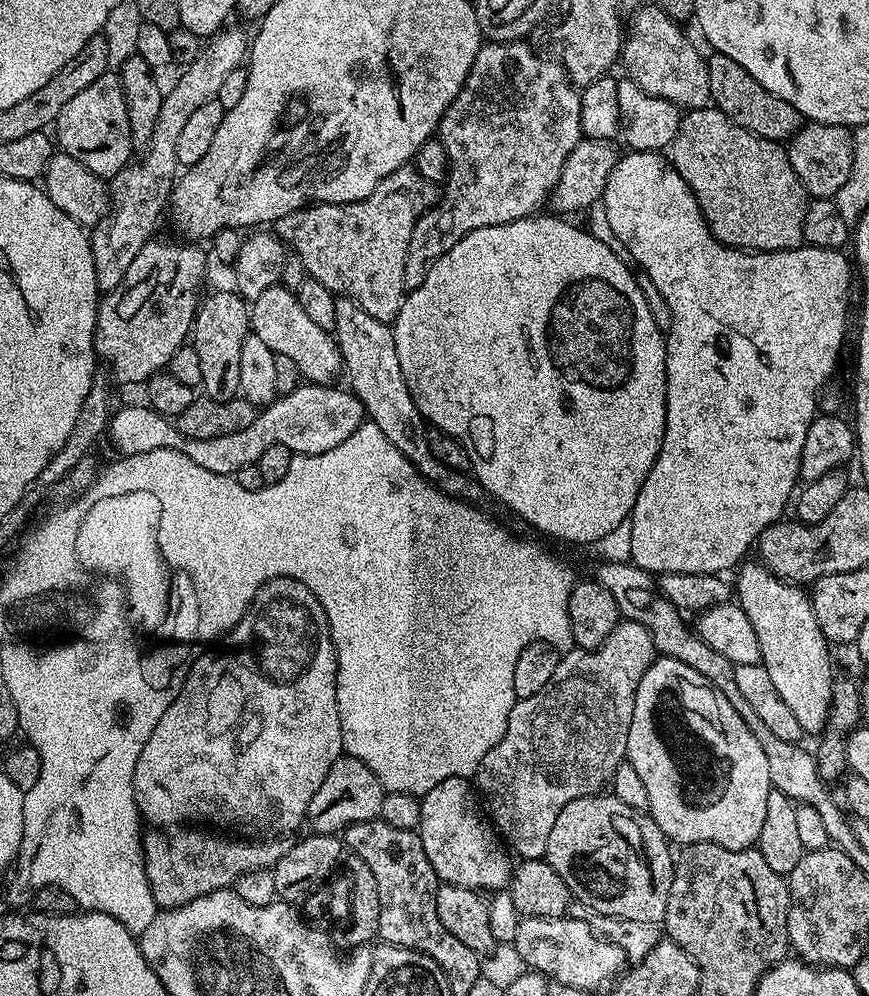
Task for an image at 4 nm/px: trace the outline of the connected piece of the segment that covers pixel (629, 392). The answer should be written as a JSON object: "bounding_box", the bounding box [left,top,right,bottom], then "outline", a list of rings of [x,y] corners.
{"bounding_box":[392,214,666,546],"outline":[[[556,214],[544,215],[527,216],[502,226],[486,226],[466,234],[454,250],[442,254],[442,258],[432,264],[423,282],[405,295],[392,333],[406,386],[410,386],[410,394],[418,410],[433,429],[445,436],[453,436],[464,447],[471,475],[481,489],[487,495],[489,492],[494,499],[501,500],[530,527],[568,544],[592,546],[597,540],[606,538],[618,522],[631,517],[634,502],[660,453],[666,426],[666,336],[656,325],[648,296],[640,289],[637,273],[630,265],[583,227],[575,228],[564,221],[567,219]]]}

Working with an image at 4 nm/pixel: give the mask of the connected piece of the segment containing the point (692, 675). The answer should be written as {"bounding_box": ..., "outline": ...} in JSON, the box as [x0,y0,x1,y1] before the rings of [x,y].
{"bounding_box":[627,656,773,850],"outline":[[[660,656],[653,660],[652,665],[642,674],[642,682],[638,682],[638,690],[634,698],[634,714],[630,718],[630,730],[628,731],[628,755],[627,763],[634,766],[634,771],[642,778],[642,783],[646,785],[646,795],[650,798],[650,806],[647,815],[652,817],[656,825],[664,831],[664,835],[669,841],[677,845],[697,844],[698,842],[710,842],[718,846],[726,846],[730,850],[739,850],[739,848],[753,847],[760,839],[762,830],[762,821],[766,818],[766,794],[773,792],[773,786],[770,782],[770,762],[766,762],[766,750],[758,746],[758,738],[742,722],[738,710],[726,702],[722,693],[712,687],[710,681],[702,678],[698,670],[686,666],[669,656]]]}

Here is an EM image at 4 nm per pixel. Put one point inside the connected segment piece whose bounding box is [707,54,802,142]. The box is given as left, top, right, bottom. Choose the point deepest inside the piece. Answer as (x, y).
(735, 92)

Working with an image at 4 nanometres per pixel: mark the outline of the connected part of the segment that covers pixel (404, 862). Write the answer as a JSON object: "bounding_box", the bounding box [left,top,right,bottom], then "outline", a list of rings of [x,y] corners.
{"bounding_box":[342,818,475,961],"outline":[[[379,818],[358,822],[344,829],[342,844],[356,855],[357,861],[370,866],[374,883],[378,885],[378,930],[379,939],[385,944],[402,946],[426,954],[435,961],[442,958],[472,958],[475,953],[442,926],[438,918],[436,890],[438,881],[426,850],[422,850],[422,838],[416,830],[398,830]]]}

